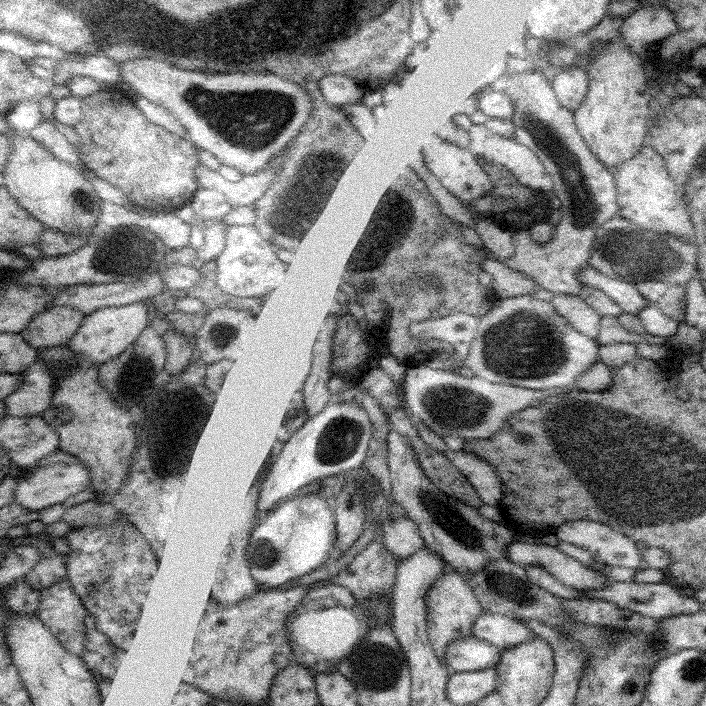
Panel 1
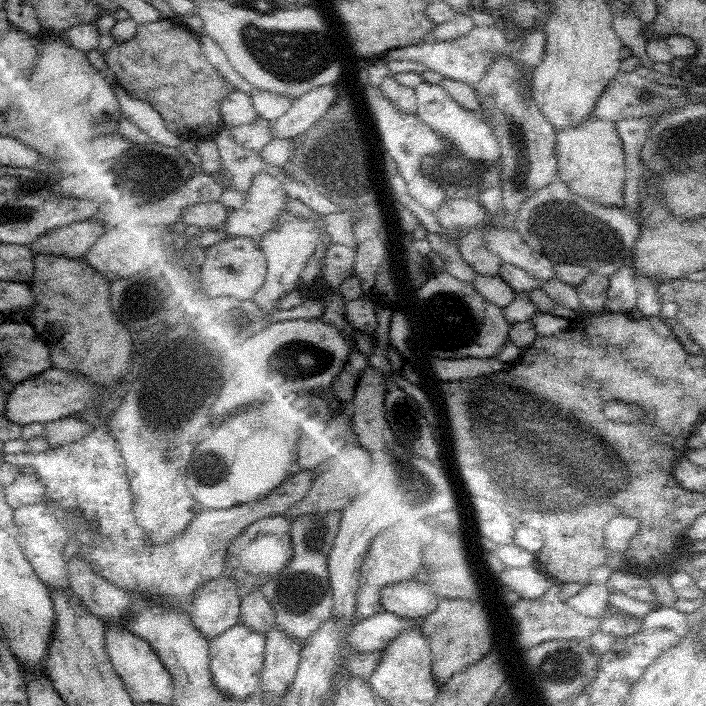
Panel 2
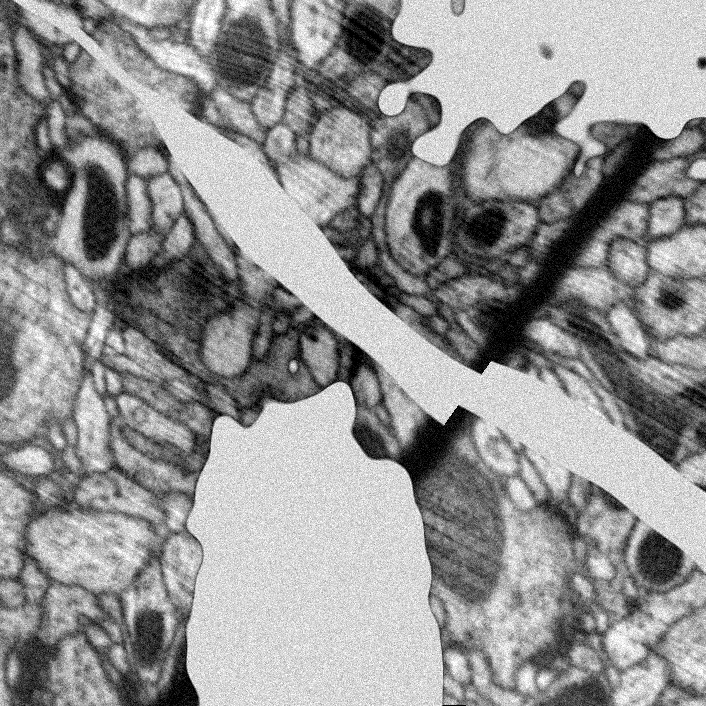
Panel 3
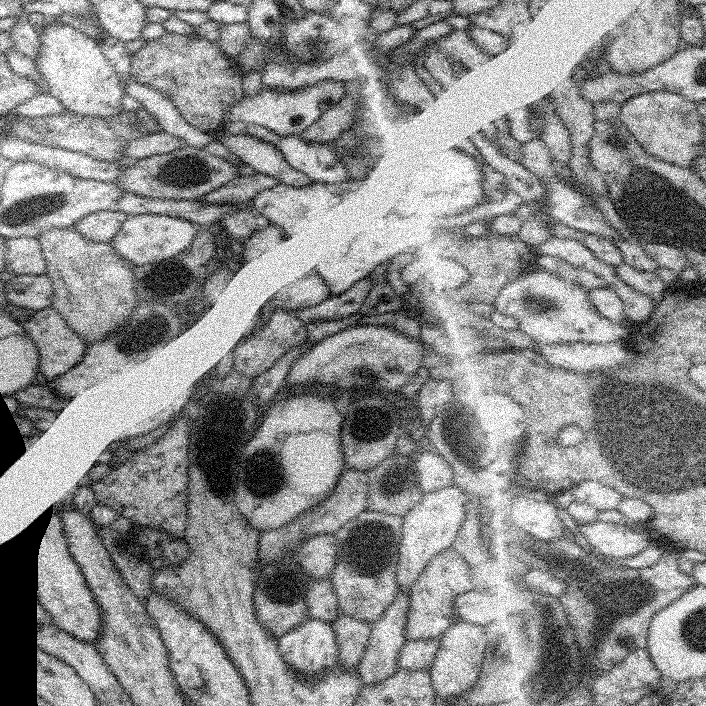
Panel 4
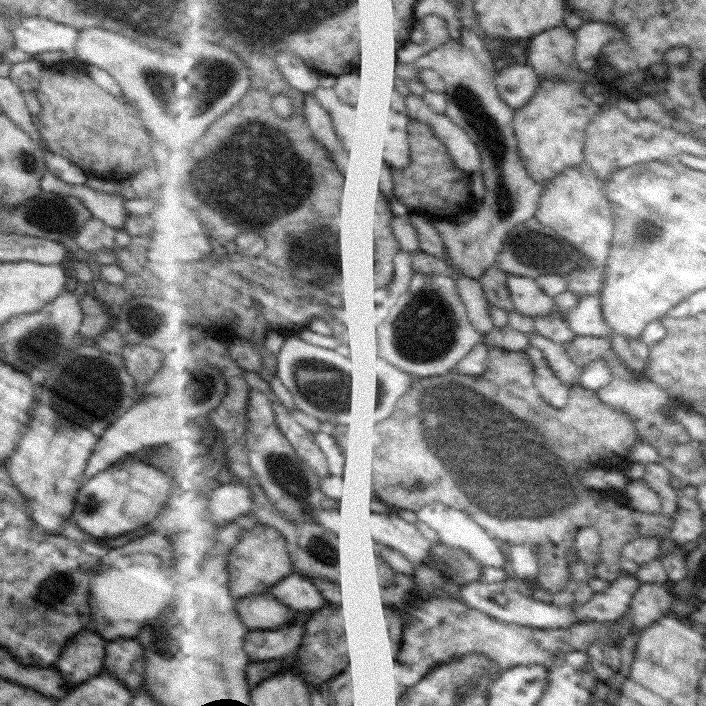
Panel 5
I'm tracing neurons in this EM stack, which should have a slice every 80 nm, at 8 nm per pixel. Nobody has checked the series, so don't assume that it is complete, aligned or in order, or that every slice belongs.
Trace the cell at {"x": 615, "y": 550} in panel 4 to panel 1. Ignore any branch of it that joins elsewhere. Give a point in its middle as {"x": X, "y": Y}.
{"x": 565, "y": 569}

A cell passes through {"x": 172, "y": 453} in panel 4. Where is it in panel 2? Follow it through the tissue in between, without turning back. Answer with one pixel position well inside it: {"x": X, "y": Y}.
{"x": 87, "y": 478}

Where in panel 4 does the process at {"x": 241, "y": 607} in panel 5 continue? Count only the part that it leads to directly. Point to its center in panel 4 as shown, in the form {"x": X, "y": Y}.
{"x": 474, "y": 607}

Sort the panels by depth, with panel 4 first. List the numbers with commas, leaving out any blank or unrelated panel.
4, 3, 2, 1, 5

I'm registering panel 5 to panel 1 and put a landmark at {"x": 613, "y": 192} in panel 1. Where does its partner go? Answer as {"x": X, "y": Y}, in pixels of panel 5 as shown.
{"x": 535, "y": 189}

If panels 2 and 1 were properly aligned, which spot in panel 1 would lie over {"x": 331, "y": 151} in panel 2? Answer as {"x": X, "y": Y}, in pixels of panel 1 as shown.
{"x": 304, "y": 205}

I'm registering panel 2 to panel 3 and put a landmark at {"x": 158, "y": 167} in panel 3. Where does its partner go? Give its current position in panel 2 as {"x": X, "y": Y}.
{"x": 236, "y": 115}

